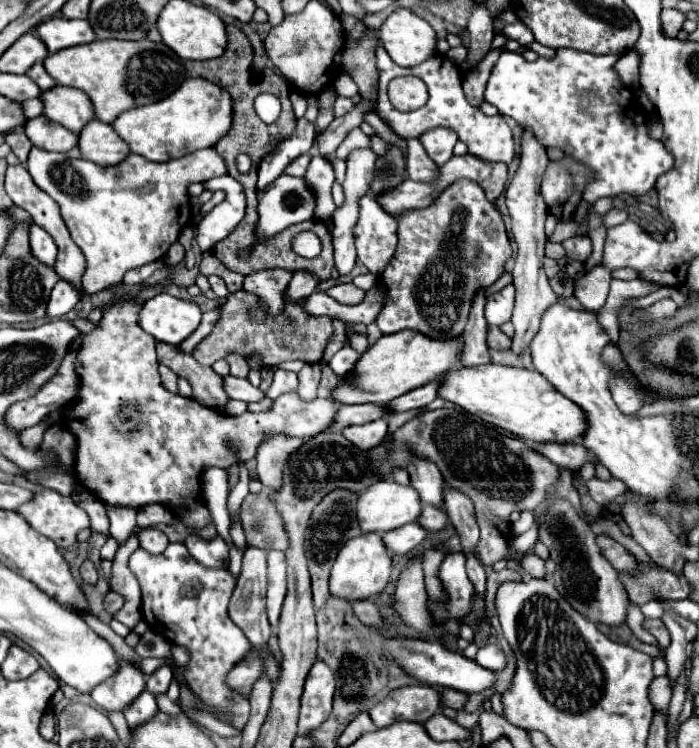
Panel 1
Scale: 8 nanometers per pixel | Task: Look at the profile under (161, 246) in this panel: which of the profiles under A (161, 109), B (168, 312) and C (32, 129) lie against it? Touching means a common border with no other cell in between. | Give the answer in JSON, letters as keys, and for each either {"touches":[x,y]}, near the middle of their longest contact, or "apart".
{"A":{"touches":[169,159]},"B":"apart","C":{"touches":[48,149]}}

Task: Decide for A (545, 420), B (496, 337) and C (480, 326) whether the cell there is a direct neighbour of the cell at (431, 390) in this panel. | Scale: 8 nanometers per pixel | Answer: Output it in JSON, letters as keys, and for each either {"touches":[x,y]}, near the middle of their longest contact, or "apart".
{"A":{"touches":[438,387]},"B":"apart","C":"apart"}

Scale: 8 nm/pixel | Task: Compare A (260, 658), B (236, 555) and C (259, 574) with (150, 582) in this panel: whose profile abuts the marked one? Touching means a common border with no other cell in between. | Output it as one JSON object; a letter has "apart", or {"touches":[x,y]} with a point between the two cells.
{"A":{"touches":[230,669]},"B":{"touches":[231,574]},"C":{"touches":[233,620]}}

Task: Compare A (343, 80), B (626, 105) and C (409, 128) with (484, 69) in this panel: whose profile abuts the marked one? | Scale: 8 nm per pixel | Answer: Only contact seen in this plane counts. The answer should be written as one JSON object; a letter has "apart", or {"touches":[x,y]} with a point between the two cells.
{"A":"apart","B":{"touches":[490,73]},"C":{"touches":[465,95]}}

